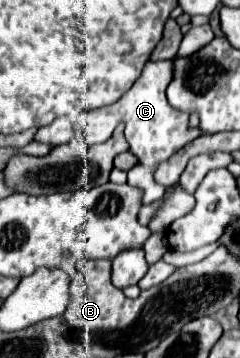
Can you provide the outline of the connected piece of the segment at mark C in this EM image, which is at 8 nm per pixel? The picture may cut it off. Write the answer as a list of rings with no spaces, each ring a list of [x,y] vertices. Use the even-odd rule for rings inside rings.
[[[163,60],[163,62],[147,62],[143,68],[141,78],[133,84],[133,88],[115,104],[107,108],[99,108],[95,112],[89,112],[85,120],[75,122],[75,138],[83,140],[85,144],[99,144],[111,138],[113,130],[123,124],[125,126],[125,138],[129,142],[129,150],[137,156],[139,163],[127,173],[127,183],[132,186],[139,186],[147,190],[147,200],[143,204],[151,204],[159,200],[165,192],[165,186],[155,182],[155,168],[163,160],[169,160],[179,148],[183,148],[187,142],[197,138],[201,134],[199,128],[189,128],[189,116],[185,112],[177,112],[169,106],[165,98],[165,90],[171,82],[173,76],[173,62]],[[99,118],[99,120],[97,120]]]

